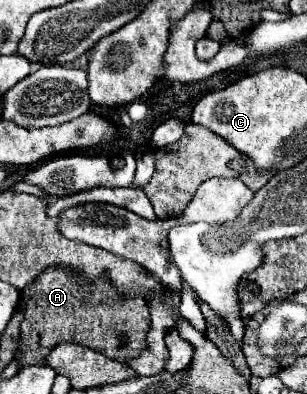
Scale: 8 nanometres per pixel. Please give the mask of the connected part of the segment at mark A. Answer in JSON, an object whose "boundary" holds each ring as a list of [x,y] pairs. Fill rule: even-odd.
{"boundary":[[[50,268],[48,272],[40,274],[40,280],[22,290],[22,300],[24,320],[20,324],[20,342],[16,352],[20,368],[46,364],[52,348],[62,342],[84,344],[86,348],[102,352],[106,358],[112,358],[120,364],[128,364],[132,358],[138,358],[146,348],[146,336],[150,330],[150,308],[146,300],[140,296],[118,296],[116,288],[106,278],[82,286],[76,274]],[[120,332],[128,336],[128,342],[118,340]]]}

